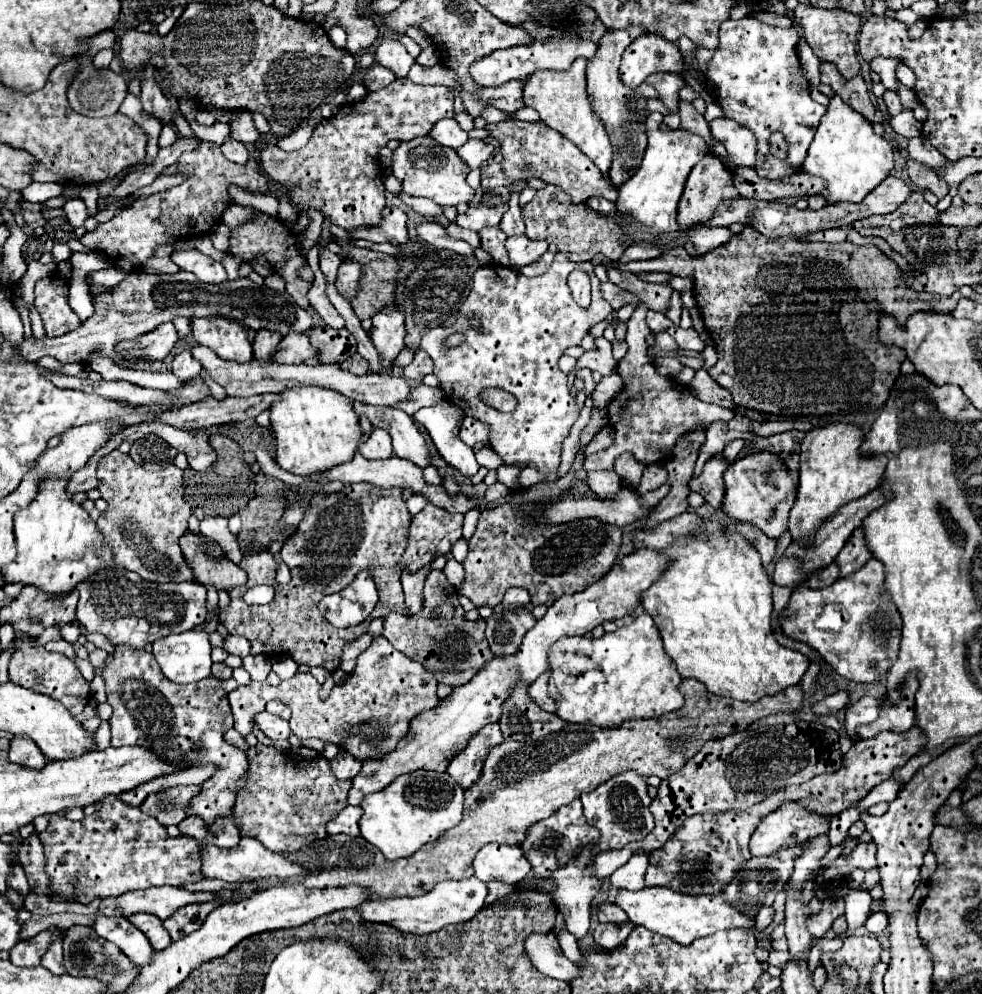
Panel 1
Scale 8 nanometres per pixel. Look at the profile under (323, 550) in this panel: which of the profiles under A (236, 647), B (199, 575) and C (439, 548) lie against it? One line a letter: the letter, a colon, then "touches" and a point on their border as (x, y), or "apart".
A: touches (244, 637)
B: touches (246, 580)
C: touches (406, 544)

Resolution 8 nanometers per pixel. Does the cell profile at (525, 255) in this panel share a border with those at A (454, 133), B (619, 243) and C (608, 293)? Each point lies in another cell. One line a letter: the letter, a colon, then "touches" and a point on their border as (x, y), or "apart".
A: apart
B: touches (536, 238)
C: apart

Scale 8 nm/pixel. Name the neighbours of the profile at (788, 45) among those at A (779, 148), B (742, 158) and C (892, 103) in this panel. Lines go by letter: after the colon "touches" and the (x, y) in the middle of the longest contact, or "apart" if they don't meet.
A: touches (786, 143)
B: touches (751, 132)
C: apart

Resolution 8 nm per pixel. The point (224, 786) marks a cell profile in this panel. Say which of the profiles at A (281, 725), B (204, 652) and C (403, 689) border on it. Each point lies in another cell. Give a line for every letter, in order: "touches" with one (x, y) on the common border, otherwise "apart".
A: apart
B: touches (171, 679)
C: touches (231, 710)

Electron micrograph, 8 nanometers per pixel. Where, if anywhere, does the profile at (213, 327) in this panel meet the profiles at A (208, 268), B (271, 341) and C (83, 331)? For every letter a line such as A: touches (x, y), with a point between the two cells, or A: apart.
A: apart
B: touches (252, 351)
C: touches (221, 318)

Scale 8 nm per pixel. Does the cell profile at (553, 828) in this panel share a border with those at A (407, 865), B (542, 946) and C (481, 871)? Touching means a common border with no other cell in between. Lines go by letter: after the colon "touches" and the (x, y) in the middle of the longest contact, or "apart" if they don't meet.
A: touches (547, 817)
B: apart
C: touches (526, 858)

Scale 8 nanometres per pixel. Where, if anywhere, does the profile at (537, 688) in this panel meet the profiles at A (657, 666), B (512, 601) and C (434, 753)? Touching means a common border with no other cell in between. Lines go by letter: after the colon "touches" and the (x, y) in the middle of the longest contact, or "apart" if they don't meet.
A: touches (548, 692)
B: apart
C: touches (538, 676)

